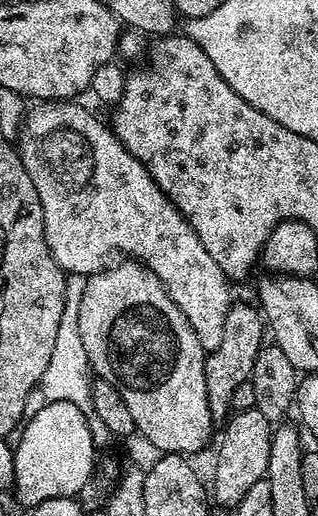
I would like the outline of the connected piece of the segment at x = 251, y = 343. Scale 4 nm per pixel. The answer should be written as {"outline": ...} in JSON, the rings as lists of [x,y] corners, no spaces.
{"outline":[[[238,302],[231,306],[228,317],[224,317],[224,341],[220,341],[220,349],[206,356],[211,416],[225,416],[231,410],[232,393],[236,393],[236,388],[249,380],[252,365],[264,346],[262,331],[264,335],[264,316],[257,306],[249,307]]]}

